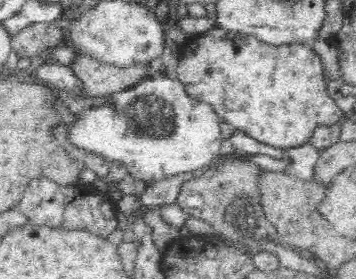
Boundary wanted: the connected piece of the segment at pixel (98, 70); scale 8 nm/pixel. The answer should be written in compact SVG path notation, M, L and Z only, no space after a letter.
M78 55L70 68L82 79L84 97L122 93L152 77L151 66L146 63L120 66L84 55Z

